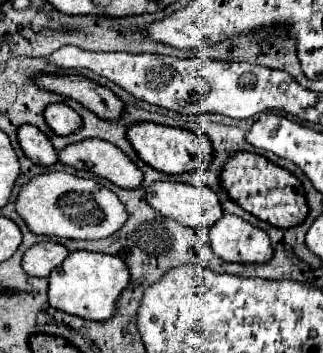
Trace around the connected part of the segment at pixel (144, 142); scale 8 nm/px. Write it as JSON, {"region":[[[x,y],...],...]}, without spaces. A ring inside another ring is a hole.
{"region":[[[136,122],[126,130],[126,140],[132,144],[140,160],[144,160],[154,170],[160,170],[164,174],[182,174],[192,172],[200,168],[208,168],[212,158],[212,144],[206,136],[182,128],[172,126],[160,126],[152,122]]]}

